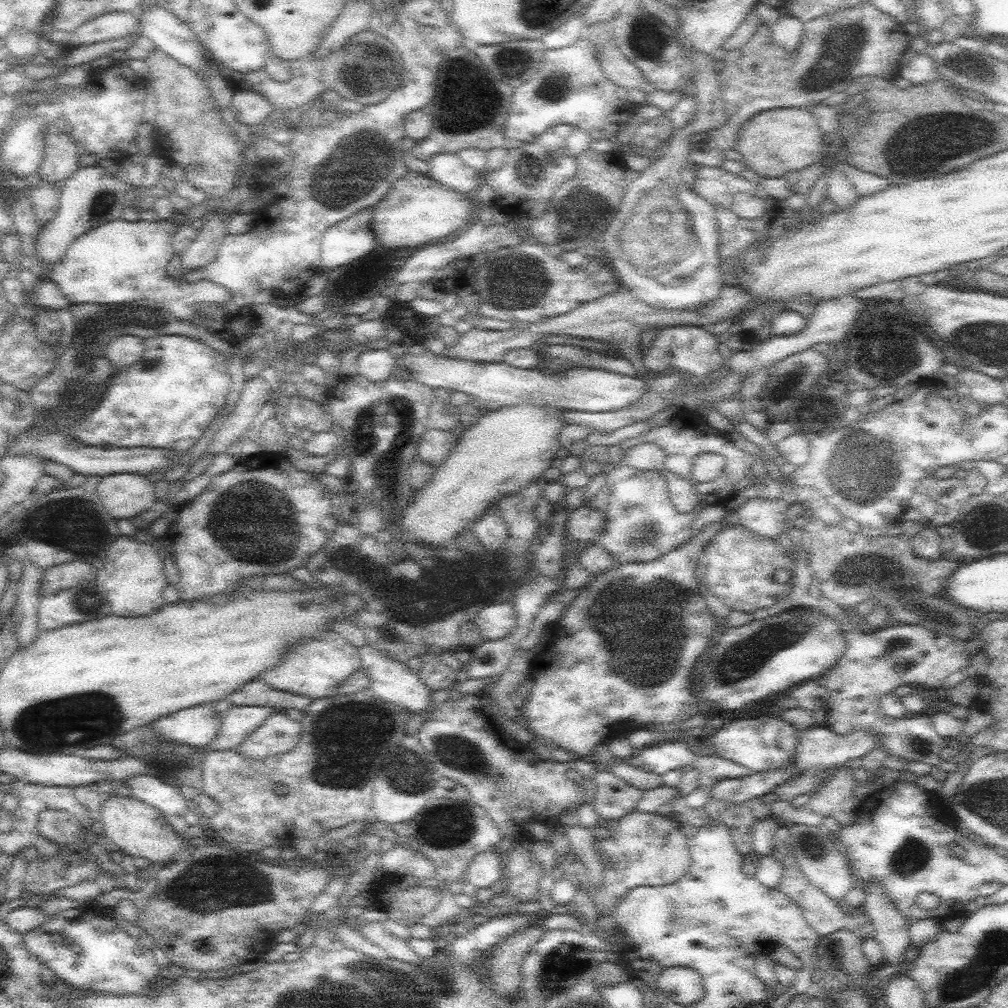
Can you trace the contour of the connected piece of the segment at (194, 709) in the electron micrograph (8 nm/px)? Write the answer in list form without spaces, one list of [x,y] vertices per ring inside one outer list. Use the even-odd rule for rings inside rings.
[[[214,704],[191,706],[154,722],[154,728],[166,740],[174,740],[190,746],[208,746],[216,738],[223,714],[214,709]]]

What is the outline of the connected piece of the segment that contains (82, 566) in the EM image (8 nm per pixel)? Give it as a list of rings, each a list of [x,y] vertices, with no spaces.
[[[74,561],[50,567],[44,571],[41,582],[41,598],[52,596],[60,590],[78,586],[84,581],[94,581],[98,569],[89,562]]]

